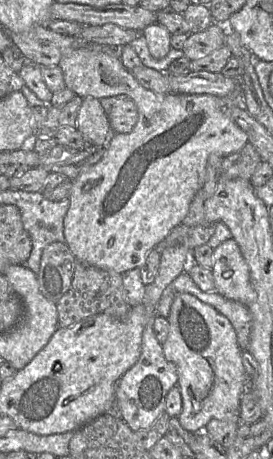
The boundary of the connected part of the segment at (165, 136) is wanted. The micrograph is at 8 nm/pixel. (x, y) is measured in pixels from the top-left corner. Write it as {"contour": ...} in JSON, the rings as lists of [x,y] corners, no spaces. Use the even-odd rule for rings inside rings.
{"contour":[[[81,45],[66,53],[58,65],[63,72],[66,87],[73,91],[75,95],[82,99],[94,97],[102,99],[118,95],[126,95],[134,101],[138,110],[138,121],[132,132],[128,134],[116,134],[110,142],[102,159],[91,166],[88,170],[81,173],[72,181],[70,194],[70,207],[64,218],[64,235],[66,244],[76,260],[85,264],[98,267],[104,270],[115,271],[124,274],[135,268],[140,268],[146,260],[148,253],[157,246],[165,237],[178,225],[182,224],[186,217],[191,201],[195,194],[203,187],[206,175],[206,166],[211,154],[226,157],[241,150],[248,142],[247,134],[229,117],[229,109],[240,107],[245,109],[245,100],[242,85],[239,85],[234,92],[225,97],[213,95],[191,95],[191,94],[158,94],[143,88],[133,77],[131,71],[127,70],[114,48],[101,45]]]}

